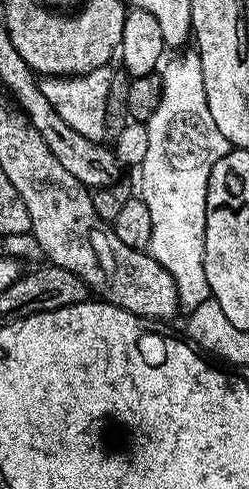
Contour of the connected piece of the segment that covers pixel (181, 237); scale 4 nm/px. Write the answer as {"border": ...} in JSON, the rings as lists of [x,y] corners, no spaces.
{"border":[[[197,52],[182,54],[179,58],[167,57],[160,66],[162,95],[156,112],[145,121],[148,134],[148,152],[140,165],[142,190],[140,196],[152,212],[152,236],[148,253],[172,276],[178,293],[178,305],[192,311],[210,297],[208,276],[204,276],[204,240],[206,239],[206,193],[208,180],[216,160],[232,149],[229,140],[216,128],[212,112],[208,110],[208,96],[204,92],[204,76]]]}

